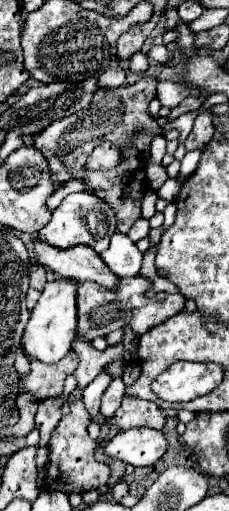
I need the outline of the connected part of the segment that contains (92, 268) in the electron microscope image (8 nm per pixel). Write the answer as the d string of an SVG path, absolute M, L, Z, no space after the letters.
M34 240L34 250L38 262L48 266L60 278L74 282L92 280L108 290L116 290L118 286L118 278L112 276L112 272L108 272L108 266L104 264L104 260L100 260L100 256L92 248L74 246L68 250L60 250L40 240Z

